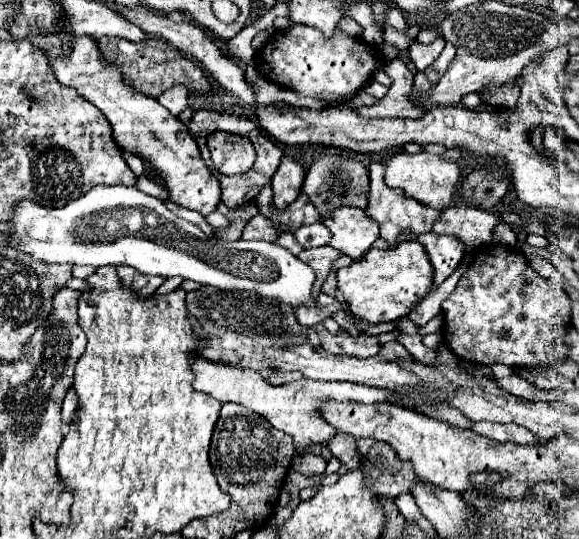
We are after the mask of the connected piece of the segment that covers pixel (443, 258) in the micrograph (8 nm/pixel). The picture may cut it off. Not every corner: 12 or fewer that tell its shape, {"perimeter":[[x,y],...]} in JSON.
{"perimeter":[[420,233],[438,287],[462,261],[456,235]]}

